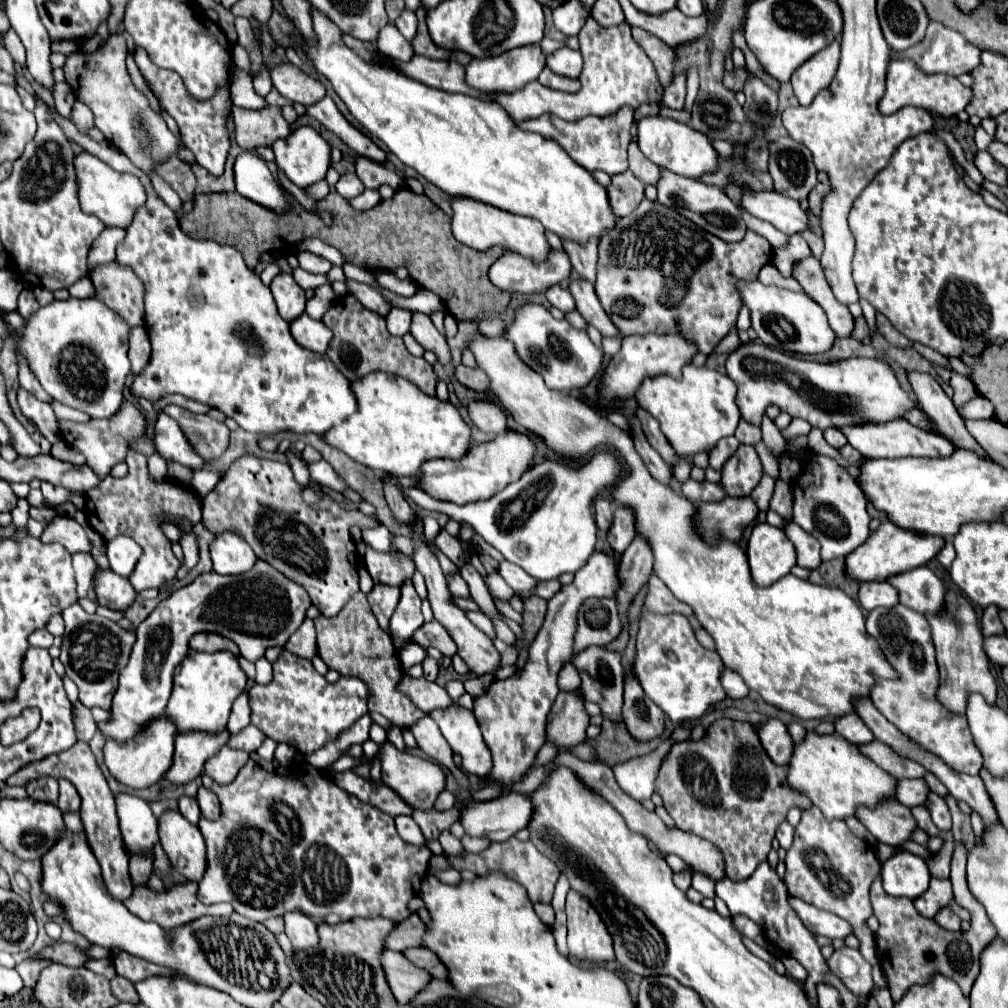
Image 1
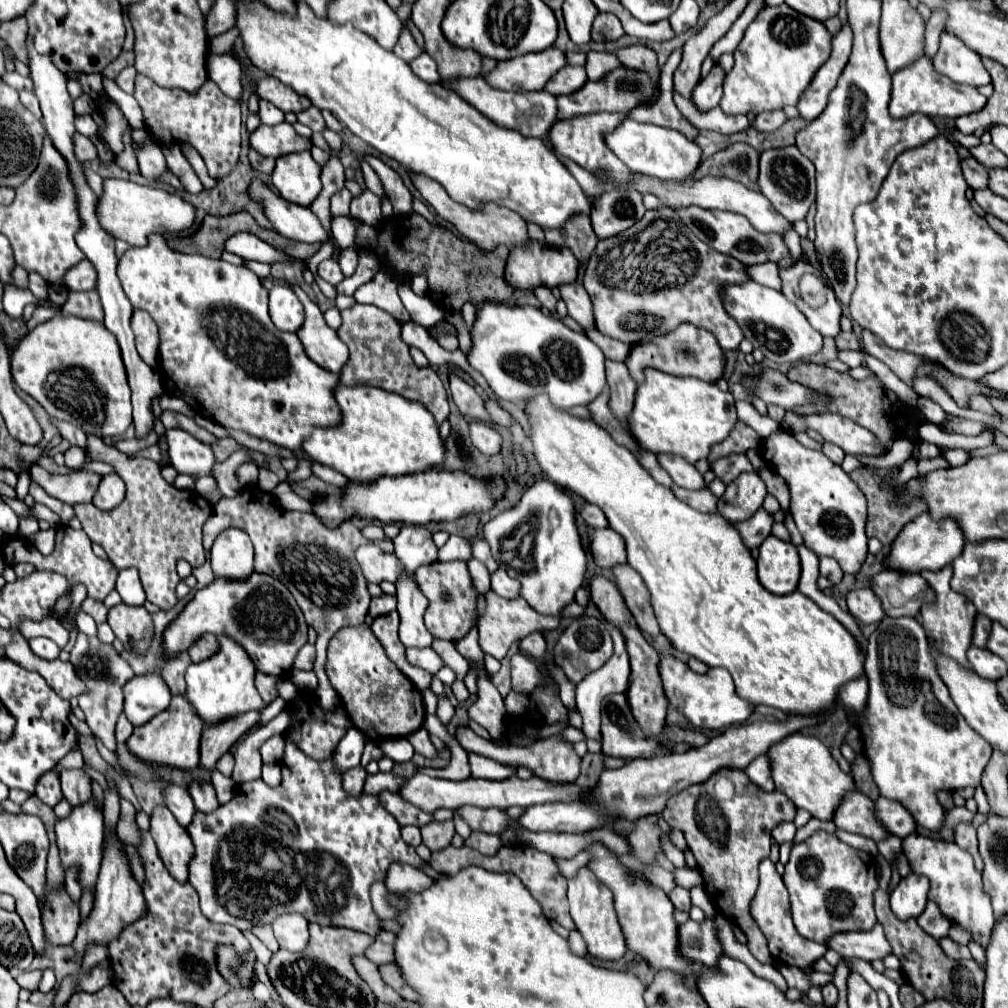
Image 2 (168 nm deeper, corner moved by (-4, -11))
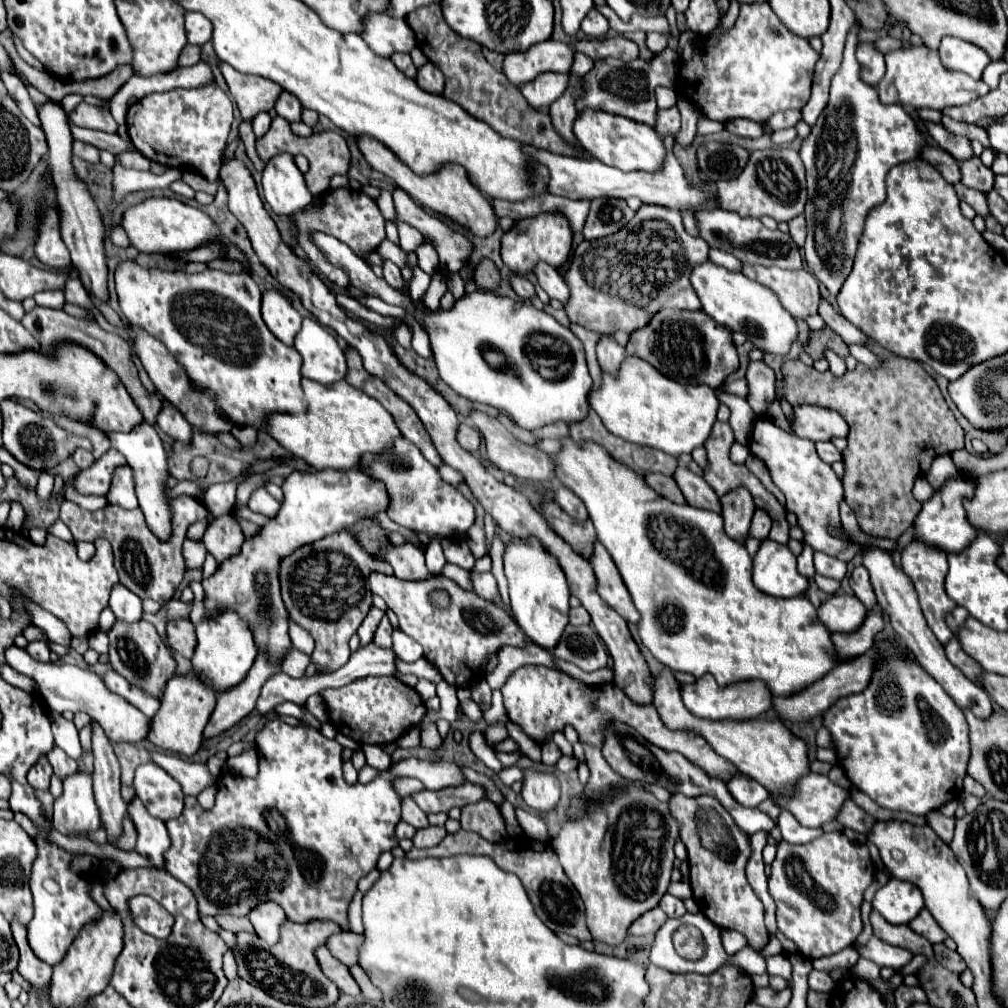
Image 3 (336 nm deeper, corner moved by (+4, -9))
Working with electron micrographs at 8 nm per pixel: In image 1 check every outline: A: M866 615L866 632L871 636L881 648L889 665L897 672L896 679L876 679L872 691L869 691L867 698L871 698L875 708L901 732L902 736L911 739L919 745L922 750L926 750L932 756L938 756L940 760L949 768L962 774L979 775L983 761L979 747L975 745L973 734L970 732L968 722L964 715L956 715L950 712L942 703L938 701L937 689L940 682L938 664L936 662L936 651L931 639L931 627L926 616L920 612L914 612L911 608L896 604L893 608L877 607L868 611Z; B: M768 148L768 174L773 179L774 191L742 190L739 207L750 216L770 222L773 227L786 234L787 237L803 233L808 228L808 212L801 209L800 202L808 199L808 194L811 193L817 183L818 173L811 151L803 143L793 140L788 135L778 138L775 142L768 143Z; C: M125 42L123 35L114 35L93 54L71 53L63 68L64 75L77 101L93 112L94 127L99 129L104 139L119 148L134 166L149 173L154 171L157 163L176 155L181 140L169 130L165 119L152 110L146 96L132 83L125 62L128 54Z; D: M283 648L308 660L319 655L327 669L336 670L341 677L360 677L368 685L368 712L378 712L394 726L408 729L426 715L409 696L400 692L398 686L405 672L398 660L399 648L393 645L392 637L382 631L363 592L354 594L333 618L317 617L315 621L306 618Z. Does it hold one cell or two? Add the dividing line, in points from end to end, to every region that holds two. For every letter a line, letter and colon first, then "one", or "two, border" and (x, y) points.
A: one
B: two, border (774, 191), (778, 191), (787, 198), (796, 199), (799, 202)
C: one
D: two, border (314, 621), (315, 638), (317, 654)

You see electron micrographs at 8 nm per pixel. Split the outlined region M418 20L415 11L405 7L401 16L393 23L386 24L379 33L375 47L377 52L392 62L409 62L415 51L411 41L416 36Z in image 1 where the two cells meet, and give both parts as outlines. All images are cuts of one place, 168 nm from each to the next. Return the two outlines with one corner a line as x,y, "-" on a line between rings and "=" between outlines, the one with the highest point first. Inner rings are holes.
405,7
403,12
401,12
401,16
392,24
395,25
395,28
401,32
401,35
407,41
413,41
413,37
416,36
418,30
418,20
415,11
411,11
=
392,23
386,24
379,33
375,47
377,52
392,62
409,62
415,51
411,41
407,41

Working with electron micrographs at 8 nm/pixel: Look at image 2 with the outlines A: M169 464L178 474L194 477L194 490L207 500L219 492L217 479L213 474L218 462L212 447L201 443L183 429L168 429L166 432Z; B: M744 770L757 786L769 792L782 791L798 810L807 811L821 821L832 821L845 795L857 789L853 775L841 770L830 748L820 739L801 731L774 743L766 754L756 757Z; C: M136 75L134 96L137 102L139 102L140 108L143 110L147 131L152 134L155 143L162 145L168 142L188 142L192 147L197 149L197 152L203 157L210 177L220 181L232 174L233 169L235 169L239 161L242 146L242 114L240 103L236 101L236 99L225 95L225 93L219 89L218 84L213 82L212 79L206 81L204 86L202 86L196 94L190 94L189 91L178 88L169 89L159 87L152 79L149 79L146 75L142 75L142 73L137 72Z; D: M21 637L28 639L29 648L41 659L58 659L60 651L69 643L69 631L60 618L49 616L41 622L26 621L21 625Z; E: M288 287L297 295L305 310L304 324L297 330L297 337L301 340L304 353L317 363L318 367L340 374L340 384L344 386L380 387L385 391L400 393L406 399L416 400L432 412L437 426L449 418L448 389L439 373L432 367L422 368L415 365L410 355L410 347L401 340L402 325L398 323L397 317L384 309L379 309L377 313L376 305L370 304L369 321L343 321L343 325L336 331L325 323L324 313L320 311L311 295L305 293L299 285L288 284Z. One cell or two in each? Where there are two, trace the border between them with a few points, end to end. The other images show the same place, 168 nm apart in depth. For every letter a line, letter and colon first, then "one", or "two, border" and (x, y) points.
A: one
B: two, border (767, 754), (771, 762), (771, 775), (776, 789)
C: one
D: two, border (28, 640), (35, 636), (45, 636), (50, 638), (61, 649)
E: two, border (336, 331), (336, 335), (348, 351), (347, 359), (340, 368), (340, 373)

